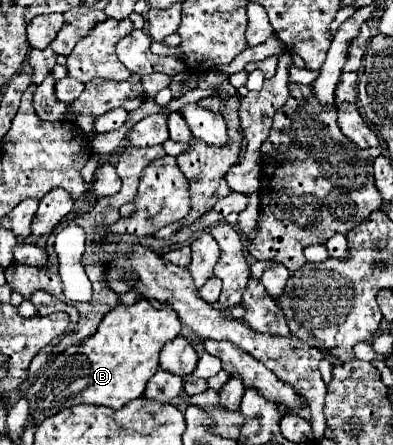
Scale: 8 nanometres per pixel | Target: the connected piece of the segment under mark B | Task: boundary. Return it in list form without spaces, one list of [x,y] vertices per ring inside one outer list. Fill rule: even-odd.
[[[140,300],[134,306],[116,306],[104,316],[94,336],[86,338],[82,344],[70,346],[36,374],[36,382],[26,392],[32,422],[40,424],[42,418],[54,416],[76,404],[122,408],[130,400],[140,398],[144,386],[158,370],[158,354],[162,346],[176,338],[180,328],[178,314],[170,306],[156,310],[148,300]]]

